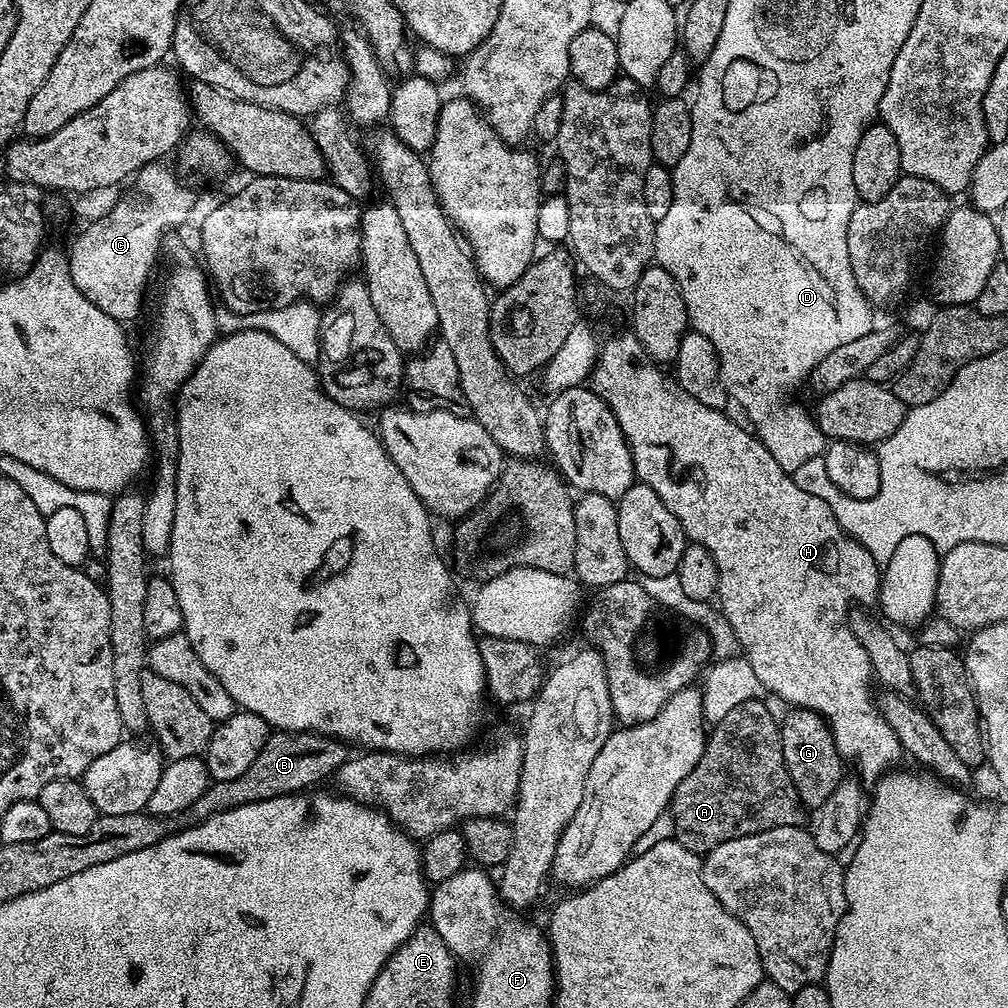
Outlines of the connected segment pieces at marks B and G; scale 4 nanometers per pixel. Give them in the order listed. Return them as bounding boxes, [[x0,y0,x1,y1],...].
[[190,731,350,821],[779,708,845,810]]

